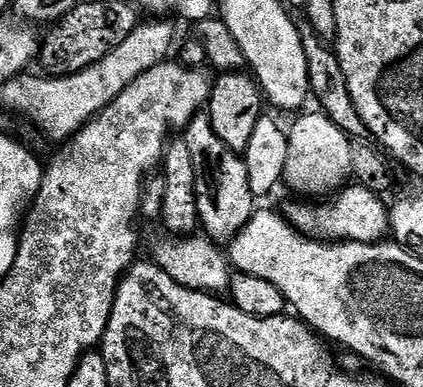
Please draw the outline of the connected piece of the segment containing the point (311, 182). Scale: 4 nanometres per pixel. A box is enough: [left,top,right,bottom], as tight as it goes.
[284,111,351,199]

